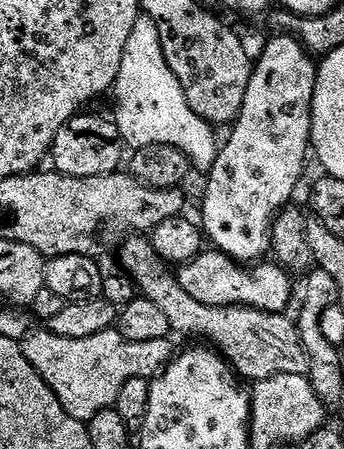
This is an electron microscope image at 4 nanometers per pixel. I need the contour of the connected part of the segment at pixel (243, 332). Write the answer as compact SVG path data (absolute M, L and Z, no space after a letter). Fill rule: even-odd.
M130 235L120 246L121 265L133 284L139 287L140 296L151 299L167 314L172 332L185 337L206 337L208 344L233 366L238 378L249 383L271 379L275 375L306 375L309 356L303 347L297 322L285 313L268 313L249 309L246 305L229 305L226 309L212 309L191 299L179 287L177 274L158 255L152 240L145 235Z

